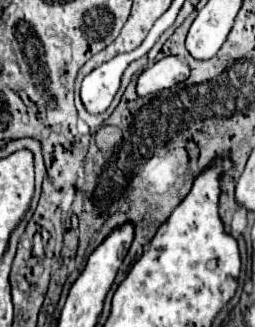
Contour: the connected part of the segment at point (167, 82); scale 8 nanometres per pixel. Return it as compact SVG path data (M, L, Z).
M168 55L154 65L150 65L140 77L138 77L138 95L150 95L168 87L174 87L176 83L182 83L188 79L190 67L176 55Z

